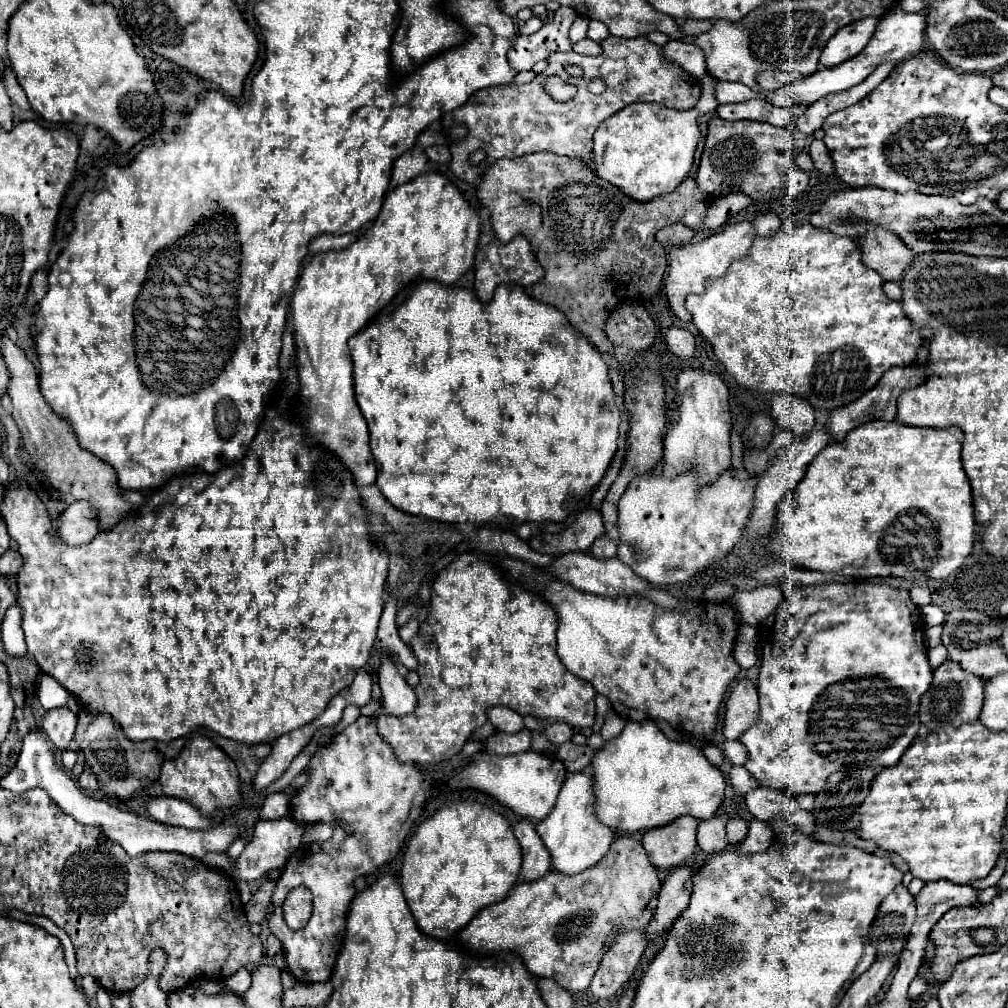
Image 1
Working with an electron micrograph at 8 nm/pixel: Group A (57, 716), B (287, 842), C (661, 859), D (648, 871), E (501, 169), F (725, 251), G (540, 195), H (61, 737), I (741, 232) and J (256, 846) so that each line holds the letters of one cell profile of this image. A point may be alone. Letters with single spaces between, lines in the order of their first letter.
A H
B J
C
D
E G
F I

